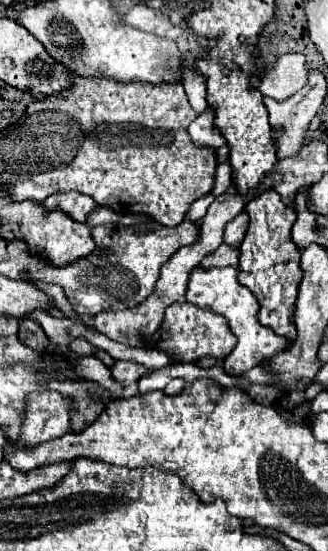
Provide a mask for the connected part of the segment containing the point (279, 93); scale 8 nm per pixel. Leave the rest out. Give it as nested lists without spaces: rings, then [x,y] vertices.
[[[291,53],[281,55],[275,65],[263,67],[259,75],[253,75],[251,85],[259,89],[263,95],[275,97],[277,101],[285,101],[295,95],[307,83],[305,55]]]

